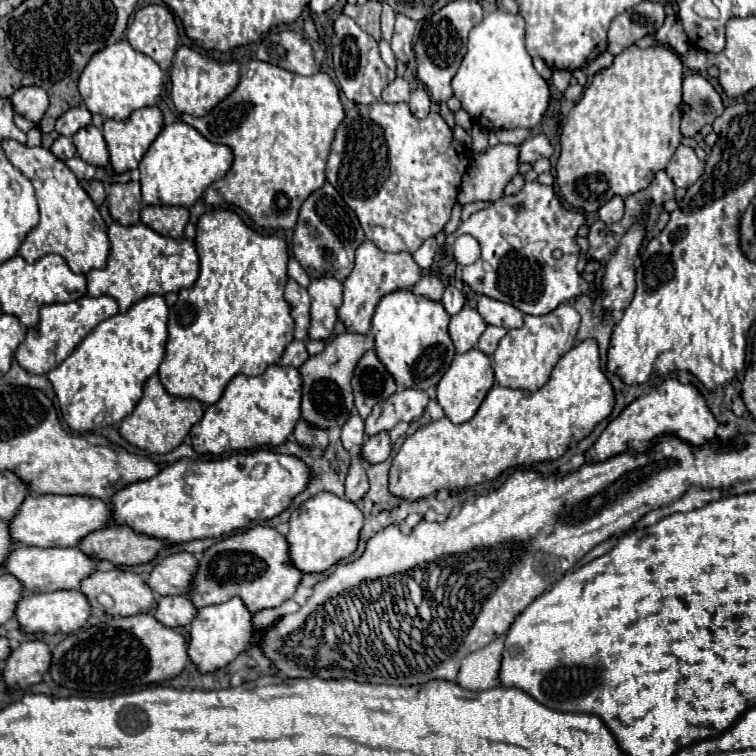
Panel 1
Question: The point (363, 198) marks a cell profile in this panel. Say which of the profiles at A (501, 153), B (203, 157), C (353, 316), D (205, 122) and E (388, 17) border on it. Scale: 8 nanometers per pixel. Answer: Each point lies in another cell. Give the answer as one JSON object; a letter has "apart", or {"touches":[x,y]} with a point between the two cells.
{"A":{"touches":[462,177]},"B":"apart","C":{"touches":[387,251]},"D":{"touches":[331,144]},"E":"apart"}

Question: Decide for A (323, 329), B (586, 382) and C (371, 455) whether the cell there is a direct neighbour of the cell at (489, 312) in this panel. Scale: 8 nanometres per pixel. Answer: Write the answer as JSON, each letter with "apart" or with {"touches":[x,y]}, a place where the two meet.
{"A":"apart","B":"apart","C":"apart"}

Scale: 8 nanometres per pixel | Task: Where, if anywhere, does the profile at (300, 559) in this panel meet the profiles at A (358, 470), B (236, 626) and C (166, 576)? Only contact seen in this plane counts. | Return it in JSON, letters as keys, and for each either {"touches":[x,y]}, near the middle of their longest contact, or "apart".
{"A":{"touches":[350,501]},"B":"apart","C":"apart"}

